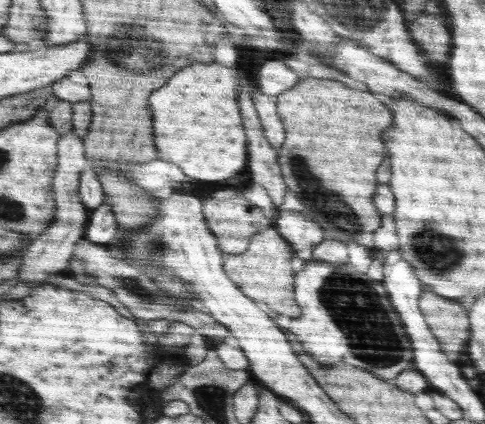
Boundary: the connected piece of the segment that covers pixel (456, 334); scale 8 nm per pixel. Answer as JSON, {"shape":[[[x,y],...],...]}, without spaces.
{"shape":[[[425,291],[419,299],[419,309],[443,351],[461,351],[465,347],[469,321],[467,309],[461,303]]]}

